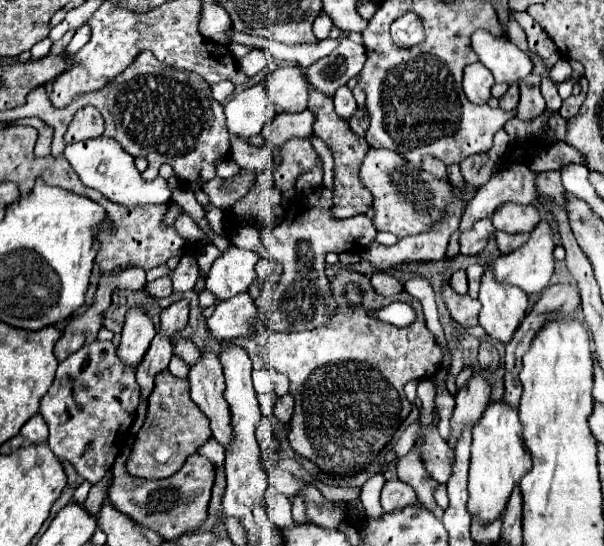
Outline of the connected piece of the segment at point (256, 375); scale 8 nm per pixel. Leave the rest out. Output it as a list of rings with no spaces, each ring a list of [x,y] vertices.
[[[268,368],[254,370],[252,372],[252,382],[254,382],[254,390],[258,394],[276,392],[278,396],[284,396],[288,392],[288,378],[284,378],[276,370],[268,370]]]

